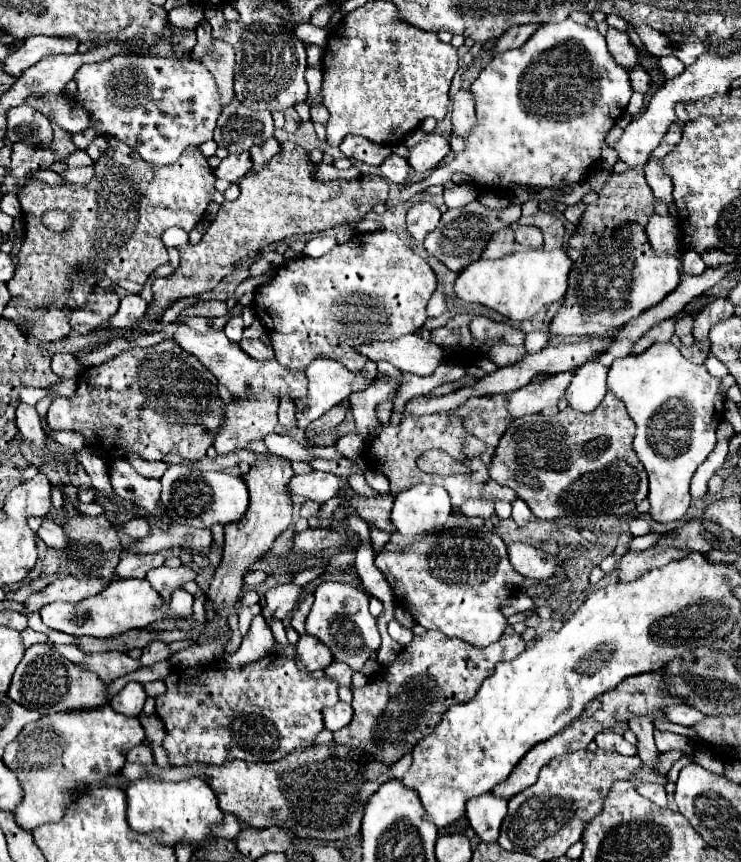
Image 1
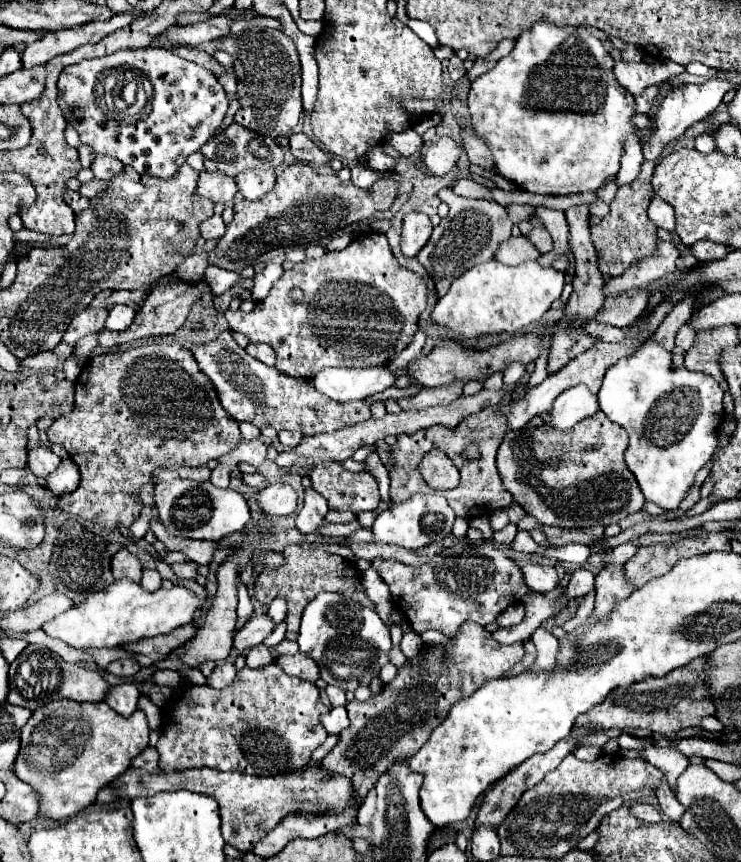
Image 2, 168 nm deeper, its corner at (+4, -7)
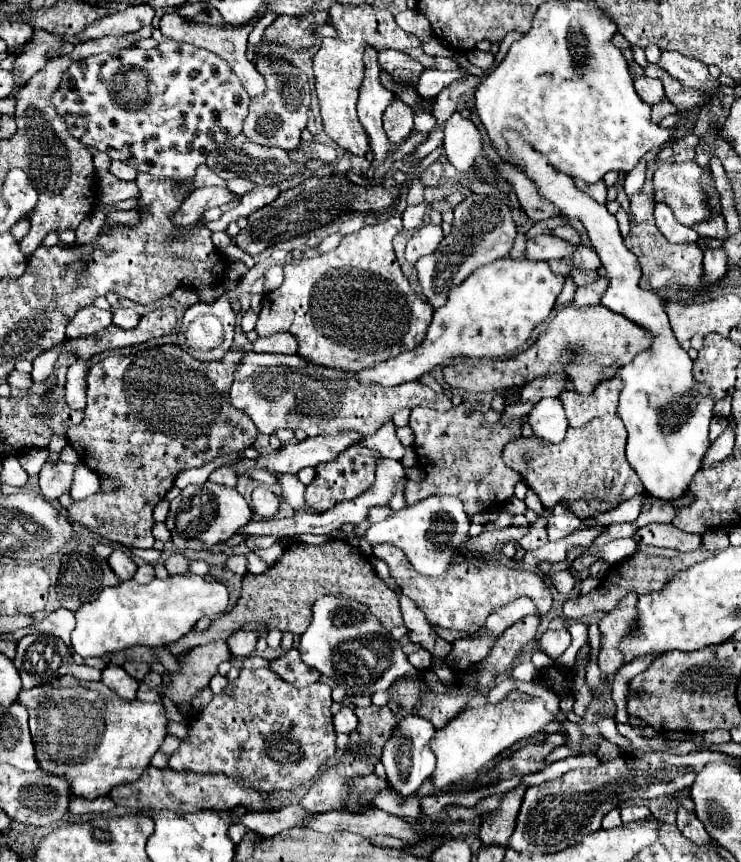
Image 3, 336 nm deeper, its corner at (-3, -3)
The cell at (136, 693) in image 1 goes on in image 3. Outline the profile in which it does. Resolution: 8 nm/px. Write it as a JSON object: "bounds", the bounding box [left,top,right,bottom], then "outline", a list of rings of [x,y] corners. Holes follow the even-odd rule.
{"bounds":[102,665,138,701],"outline":[[[106,665],[106,669],[102,671],[102,683],[106,687],[110,687],[120,699],[126,699],[126,701],[134,701],[136,699],[138,681],[134,677],[130,677],[118,665]]]}

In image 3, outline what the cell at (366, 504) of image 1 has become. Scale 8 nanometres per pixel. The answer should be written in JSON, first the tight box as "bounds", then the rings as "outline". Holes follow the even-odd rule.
{"bounds":[306,445,380,511],"outline":[[[352,445],[348,451],[344,451],[344,455],[340,455],[340,459],[332,463],[322,463],[320,467],[316,467],[316,477],[306,487],[308,507],[312,507],[314,511],[326,511],[340,501],[352,501],[360,497],[364,491],[368,491],[374,485],[374,479],[376,479],[374,469],[376,469],[378,457],[380,455],[376,451],[370,451],[362,445]]]}

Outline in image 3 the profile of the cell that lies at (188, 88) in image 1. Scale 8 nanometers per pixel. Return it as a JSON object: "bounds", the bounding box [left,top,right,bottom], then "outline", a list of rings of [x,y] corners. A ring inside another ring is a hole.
{"bounds":[52,39,250,179],"outline":[[[170,39],[160,41],[158,47],[154,49],[140,49],[140,47],[130,47],[130,49],[118,49],[112,53],[100,53],[100,55],[90,55],[88,59],[80,59],[76,63],[72,63],[68,67],[68,71],[62,77],[62,83],[58,87],[58,91],[52,97],[52,105],[56,107],[56,111],[64,117],[68,131],[72,131],[72,135],[82,141],[88,147],[94,147],[96,151],[104,151],[110,159],[118,159],[128,163],[130,167],[136,167],[136,171],[146,171],[158,179],[166,177],[166,179],[186,179],[186,177],[194,177],[194,171],[198,165],[202,165],[208,157],[208,153],[220,145],[224,145],[228,139],[232,139],[232,135],[238,135],[242,131],[242,121],[248,115],[248,103],[250,97],[244,91],[240,79],[236,79],[236,75],[232,75],[230,67],[214,53],[192,47],[188,43],[172,43]],[[114,83],[124,83],[120,89],[114,89]]]}

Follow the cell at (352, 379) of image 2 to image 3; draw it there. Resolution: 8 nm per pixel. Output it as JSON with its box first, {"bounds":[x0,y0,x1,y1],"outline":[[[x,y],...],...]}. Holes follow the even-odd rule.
{"bounds":[354,259,564,387],"outline":[[[500,259],[500,261],[492,261],[486,263],[482,267],[478,267],[470,277],[466,277],[460,285],[452,287],[448,301],[444,307],[434,311],[432,323],[428,327],[428,335],[424,339],[424,343],[420,343],[420,347],[412,349],[412,351],[404,351],[400,353],[396,359],[388,359],[382,361],[370,369],[362,369],[362,371],[354,371],[354,379],[364,385],[364,387],[396,387],[408,381],[416,381],[420,375],[432,371],[436,365],[442,365],[444,361],[458,357],[458,355],[466,355],[466,357],[502,357],[508,355],[510,351],[518,349],[520,345],[524,345],[530,335],[532,329],[536,325],[540,325],[550,311],[554,309],[556,297],[560,295],[564,285],[564,275],[556,275],[550,271],[546,261],[520,261],[520,259]]]}

